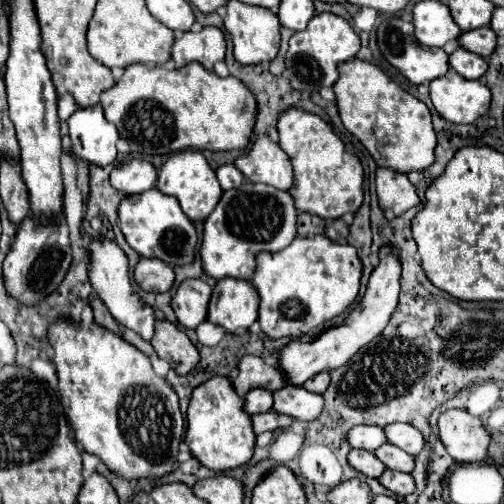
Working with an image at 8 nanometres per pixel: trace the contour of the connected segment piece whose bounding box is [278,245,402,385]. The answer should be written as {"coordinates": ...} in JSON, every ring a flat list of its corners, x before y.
{"coordinates":[[384,245,378,251,378,259,380,259,380,263,370,275,370,281,368,281,362,301,356,303,356,307,350,311,350,315,346,317,346,321,340,327,332,327,332,329,324,331,322,335,318,335,310,343,290,341,282,347,280,357,278,357,278,369,284,373,286,385,302,385,306,379,310,379,322,371,342,367,360,347,368,345,374,337,378,337,382,333,382,329,386,327,390,315,394,313,394,309,398,305,402,267,400,267,398,251,390,245]]}

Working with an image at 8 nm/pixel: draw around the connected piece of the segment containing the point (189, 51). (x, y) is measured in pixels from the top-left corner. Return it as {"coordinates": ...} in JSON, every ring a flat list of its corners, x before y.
{"coordinates":[[204,27,198,33,182,33,172,47,172,59,176,67,184,67,186,63,198,61,208,71,214,69,214,63,224,61,226,41,224,33,218,27]]}

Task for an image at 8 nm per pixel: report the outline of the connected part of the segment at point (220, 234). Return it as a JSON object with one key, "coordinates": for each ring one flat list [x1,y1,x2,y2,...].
{"coordinates":[[244,181,240,187,224,191,220,203,204,223,200,257,204,273,214,279,250,279,256,269,256,253,280,251,296,237,298,211,294,197,272,185]]}

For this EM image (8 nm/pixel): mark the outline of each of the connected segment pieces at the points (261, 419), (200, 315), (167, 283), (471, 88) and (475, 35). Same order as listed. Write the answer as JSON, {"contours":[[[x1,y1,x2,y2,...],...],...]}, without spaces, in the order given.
{"contours":[[[268,411,268,413,260,413,260,415,252,415,252,427,254,433,260,435,264,431,276,431,276,429,286,429,290,427,292,419,288,419,288,415,280,415,276,411]],[[202,279,182,281,176,295,172,297,172,309,184,327,196,329,206,321,210,293,212,289]],[[140,259,134,269,134,281,152,293,164,293,172,289,174,283,174,269,168,267,160,259]],[[452,69,430,83,430,97,436,111,452,123,476,121,488,111,492,101,488,85,482,81,462,79]],[[490,27,484,29,474,29,474,31,466,31,460,35,460,47,480,55,480,57,490,57,496,49,496,33]]]}

